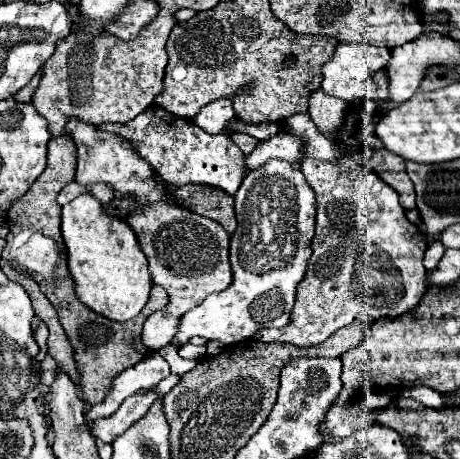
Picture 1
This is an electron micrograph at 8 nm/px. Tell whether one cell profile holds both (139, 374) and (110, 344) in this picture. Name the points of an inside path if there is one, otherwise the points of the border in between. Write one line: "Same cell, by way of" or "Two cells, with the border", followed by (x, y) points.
Two cells, with the border (88, 407), (100, 404), (107, 397), (113, 383), (113, 378), (117, 374), (131, 366), (135, 366), (137, 362), (152, 354), (152, 351)

